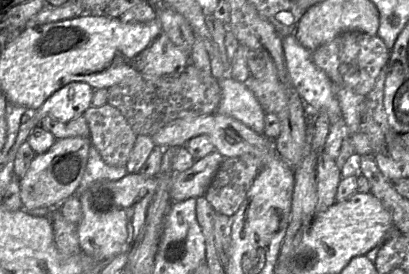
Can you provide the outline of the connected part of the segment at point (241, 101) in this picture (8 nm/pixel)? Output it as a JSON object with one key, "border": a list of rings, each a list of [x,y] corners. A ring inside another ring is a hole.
{"border":[[[231,77],[219,80],[221,101],[216,113],[231,116],[260,135],[264,135],[265,112],[247,83]]]}

